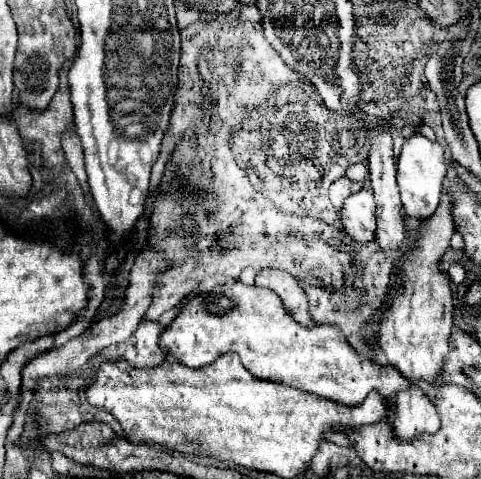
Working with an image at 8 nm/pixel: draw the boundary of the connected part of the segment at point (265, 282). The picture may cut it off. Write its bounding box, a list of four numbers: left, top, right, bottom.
[255,267,311,327]

